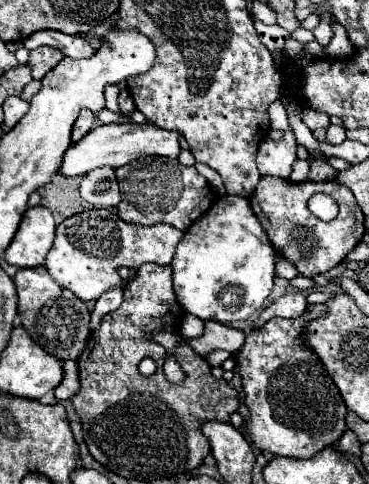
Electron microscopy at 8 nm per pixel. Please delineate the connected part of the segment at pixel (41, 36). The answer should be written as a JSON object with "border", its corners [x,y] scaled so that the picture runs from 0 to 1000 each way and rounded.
{"border":[[[98,64],[65,85],[65,97],[81,105],[98,97],[114,97],[114,93],[152,97],[179,118],[195,118],[195,122],[228,122],[228,118],[255,114],[255,97],[233,81],[201,76],[201,72],[173,72],[163,64]]]}

